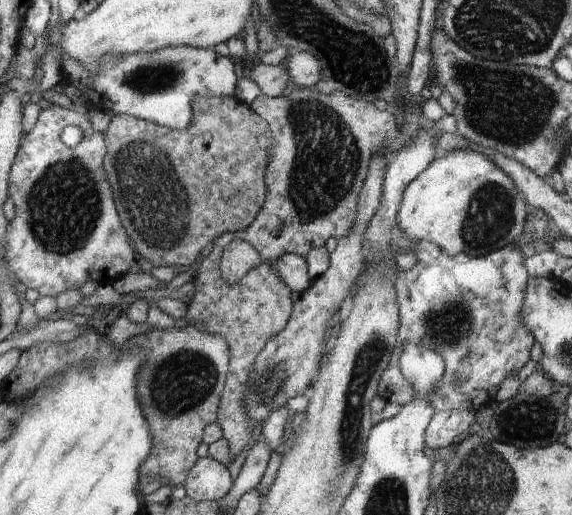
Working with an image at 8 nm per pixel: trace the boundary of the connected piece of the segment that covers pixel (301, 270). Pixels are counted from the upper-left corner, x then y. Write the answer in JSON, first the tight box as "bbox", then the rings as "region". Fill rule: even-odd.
{"bbox":[274,253,311,294],"region":[[[294,253],[282,254],[274,264],[274,274],[288,286],[292,293],[302,294],[311,283],[305,257]]]}

